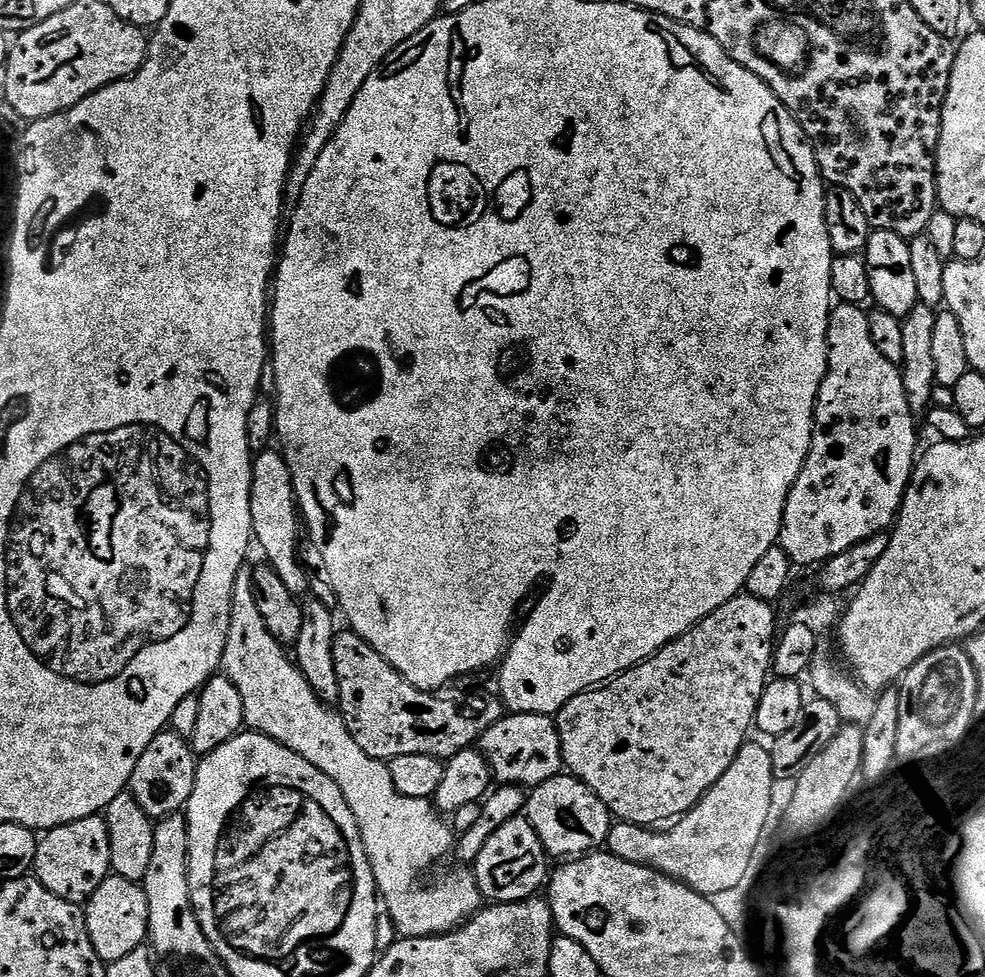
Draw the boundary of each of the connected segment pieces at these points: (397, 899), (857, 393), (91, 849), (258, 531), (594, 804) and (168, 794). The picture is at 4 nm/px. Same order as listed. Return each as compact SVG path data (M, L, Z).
M245 566L238 570L238 578L234 582L232 595L232 621L224 647L222 661L223 675L238 686L238 694L242 694L242 710L245 725L251 731L260 732L263 736L274 738L282 746L294 750L310 766L318 766L326 778L334 778L342 790L342 798L346 798L346 806L354 814L358 822L360 837L366 850L366 858L372 867L376 879L379 899L382 908L388 911L394 927L400 931L401 937L413 940L423 936L443 936L445 932L455 932L462 924L468 923L482 907L480 888L476 885L475 875L468 870L452 872L441 878L437 884L424 884L424 875L454 848L454 832L444 825L445 817L436 811L436 805L431 799L406 798L398 794L394 786L394 778L390 778L387 763L375 760L354 742L350 730L346 730L344 720L339 711L329 705L321 704L320 699L310 690L310 682L291 659L284 657L285 645L279 644L266 630L266 622L262 622L262 614L258 614L258 606L254 602L252 589L252 568Z
M837 303L828 319L828 373L825 374L822 386L818 390L816 416L812 420L812 445L808 451L806 462L788 495L778 541L779 547L784 548L788 557L792 559L793 565L813 564L813 566L819 566L825 564L830 558L850 550L850 546L858 546L860 542L879 532L888 532L895 525L896 518L900 514L900 504L904 501L904 492L912 480L912 470L918 459L916 424L918 424L917 417L913 416L906 400L906 389L903 386L901 369L894 362L890 362L890 358L884 357L878 350L878 346L874 346L874 341L870 339L868 312L859 304Z
M103 815L49 828L39 837L34 865L35 879L46 886L50 894L58 894L58 898L66 902L83 905L111 872L110 830Z
M265 450L253 459L252 462L252 485L250 486L250 518L252 519L252 534L255 543L260 543L260 548L264 551L267 567L282 578L286 585L286 590L297 598L304 598L310 592L310 577L302 563L302 551L300 552L300 532L302 536L302 516L298 511L296 502L296 491L294 482L290 474L290 466L284 461L283 455L279 451Z
M561 774L537 784L526 796L526 815L549 857L579 858L609 843L614 817L596 793L571 774Z
M171 730L159 732L154 738L154 742L150 742L150 746L146 746L142 758L138 758L138 766L134 766L130 791L138 802L138 806L142 806L142 810L146 810L146 814L152 817L153 821L164 820L168 816L183 813L187 809L188 799L194 794L197 763L198 757L185 737Z

